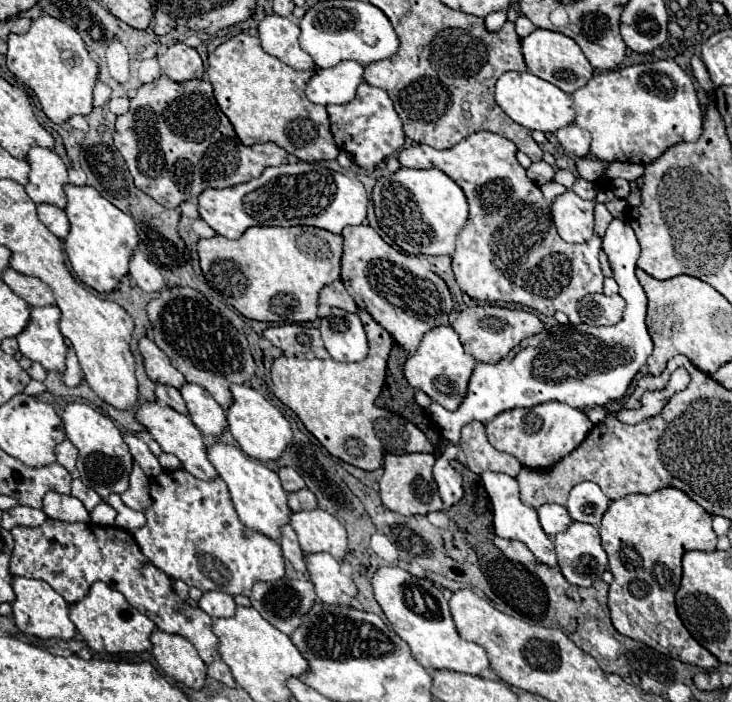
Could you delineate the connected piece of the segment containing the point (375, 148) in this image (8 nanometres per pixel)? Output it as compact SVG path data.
M362 82L352 102L340 106L326 106L326 110L330 116L330 130L334 136L334 144L338 146L338 150L350 154L354 164L364 168L366 172L372 172L378 164L382 164L388 156L400 152L404 146L406 136L402 130L402 120L396 114L388 94L380 88Z

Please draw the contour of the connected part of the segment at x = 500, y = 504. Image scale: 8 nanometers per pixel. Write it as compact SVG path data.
M482 472L480 474L482 482L484 482L484 488L490 496L490 502L492 502L492 508L494 508L494 532L496 536L500 538L512 538L512 540L520 540L524 542L530 552L536 556L538 562L550 566L550 568L556 568L556 554L554 554L554 542L550 540L550 536L542 530L540 522L538 522L538 516L536 516L536 510L522 504L520 500L520 490L518 490L518 482L516 478L508 476L508 474L498 474L498 472Z

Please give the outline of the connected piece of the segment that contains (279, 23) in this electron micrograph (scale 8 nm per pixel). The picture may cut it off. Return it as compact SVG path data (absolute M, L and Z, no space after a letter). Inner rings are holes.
M270 14L258 24L258 36L264 52L280 58L284 64L296 70L312 70L314 62L310 54L306 54L300 48L298 34L300 34L298 24L278 14Z

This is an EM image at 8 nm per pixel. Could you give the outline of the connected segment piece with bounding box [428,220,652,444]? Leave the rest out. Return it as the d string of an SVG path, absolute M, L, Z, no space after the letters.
M612 220L602 240L604 252L608 254L614 272L612 278L618 282L620 296L626 300L622 320L614 326L598 328L588 324L548 328L536 336L522 340L508 354L508 358L500 360L494 366L478 362L470 376L468 392L456 410L450 412L436 402L432 402L428 408L430 418L442 428L442 434L446 434L450 442L458 442L458 434L464 424L472 420L486 424L506 410L536 406L550 400L570 404L572 408L592 408L606 406L608 402L614 402L626 394L632 378L652 354L652 340L644 322L646 294L634 274L640 256L640 244L626 220Z

